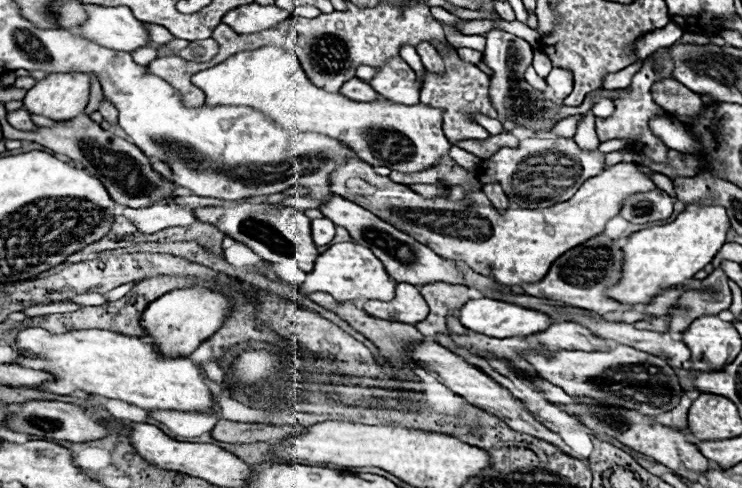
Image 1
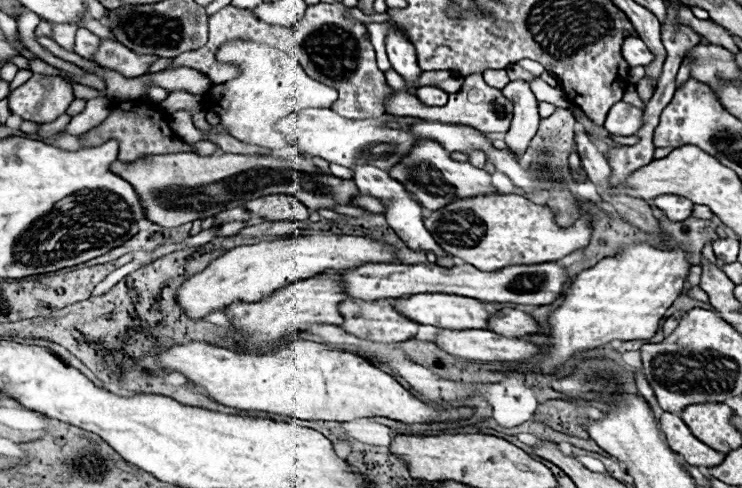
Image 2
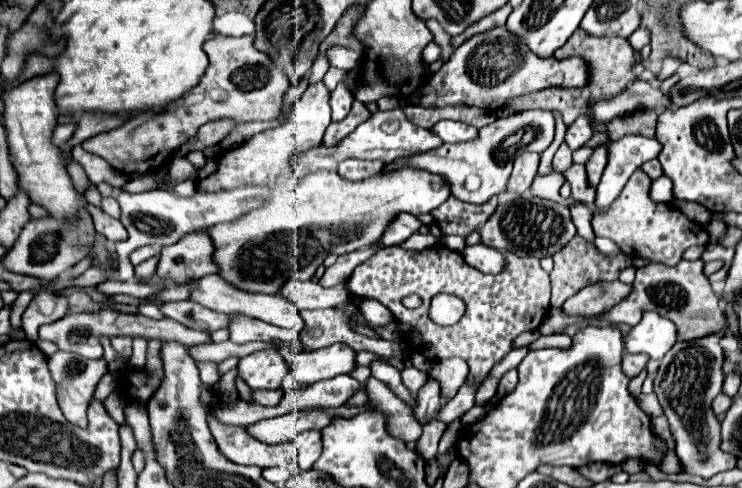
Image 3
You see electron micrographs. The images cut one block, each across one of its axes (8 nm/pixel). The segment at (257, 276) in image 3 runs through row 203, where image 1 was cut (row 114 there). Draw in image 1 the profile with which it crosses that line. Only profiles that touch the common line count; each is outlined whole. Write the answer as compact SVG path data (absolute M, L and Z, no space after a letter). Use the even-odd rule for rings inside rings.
M276 46L232 54L216 66L196 72L192 84L204 92L204 106L252 106L284 128L336 136L370 166L386 166L402 174L412 174L442 164L450 150L442 132L444 112L440 108L422 102L414 106L390 100L356 102L342 94L324 92L308 80L296 56Z

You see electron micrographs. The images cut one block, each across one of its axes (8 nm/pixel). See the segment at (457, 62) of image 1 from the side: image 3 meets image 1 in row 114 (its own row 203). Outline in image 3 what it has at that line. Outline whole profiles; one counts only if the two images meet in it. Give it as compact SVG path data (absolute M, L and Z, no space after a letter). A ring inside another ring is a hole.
M450 194L448 200L432 212L432 216L444 234L468 236L470 232L478 230L488 220L488 216L492 216L494 210L496 210L494 200L478 206L478 204L462 202Z

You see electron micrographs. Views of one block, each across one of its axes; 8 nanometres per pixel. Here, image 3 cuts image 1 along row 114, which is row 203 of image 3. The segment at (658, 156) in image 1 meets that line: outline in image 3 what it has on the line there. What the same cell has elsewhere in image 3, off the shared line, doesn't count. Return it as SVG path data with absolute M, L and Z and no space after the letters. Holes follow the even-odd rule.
M636 170L628 184L622 188L620 196L612 202L610 208L600 210L598 218L592 218L592 228L596 236L610 238L618 244L618 248L632 256L632 258L648 258L650 262L662 262L666 266L674 266L682 260L682 254L690 246L704 246L708 244L710 236L702 224L694 224L676 206L670 204L656 204L650 200L650 178Z

